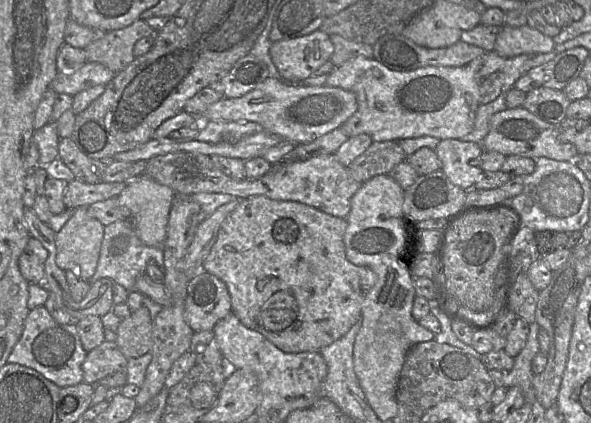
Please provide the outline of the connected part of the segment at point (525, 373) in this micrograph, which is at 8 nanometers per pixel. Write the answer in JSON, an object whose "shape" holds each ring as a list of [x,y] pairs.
{"shape":[[[529,324],[529,334],[524,348],[514,357],[514,365],[504,379],[503,387],[517,386],[522,390],[526,403],[533,404],[536,400],[532,386],[532,359],[539,352],[539,325]]]}

